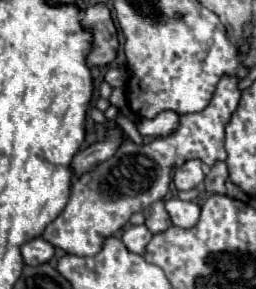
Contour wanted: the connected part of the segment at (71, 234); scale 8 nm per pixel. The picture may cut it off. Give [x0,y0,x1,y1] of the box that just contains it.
[42,76,240,256]

